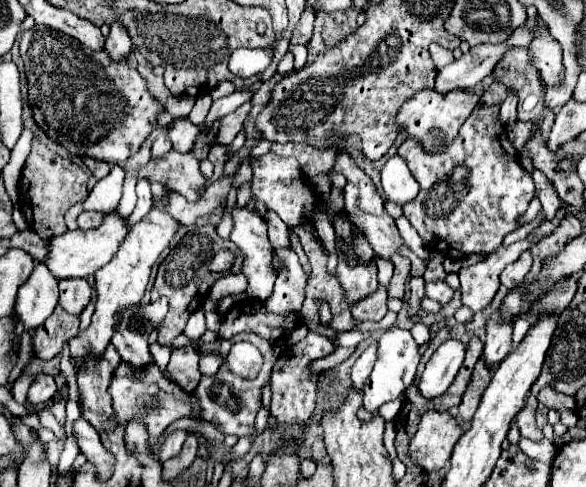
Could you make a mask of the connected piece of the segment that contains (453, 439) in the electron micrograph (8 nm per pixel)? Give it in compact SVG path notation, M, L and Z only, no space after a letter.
M427 411L421 417L419 429L411 441L409 453L425 471L439 471L451 459L451 451L465 427L457 417L439 411Z

